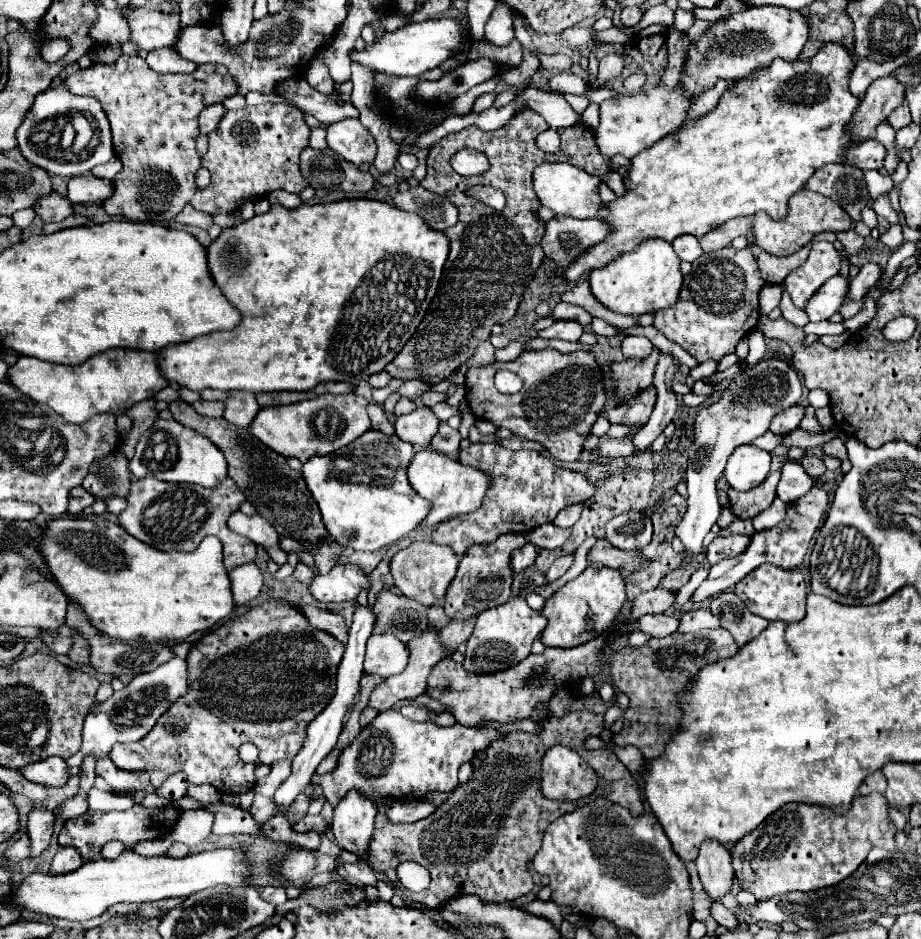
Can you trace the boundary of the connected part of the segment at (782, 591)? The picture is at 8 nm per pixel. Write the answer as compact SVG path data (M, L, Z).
M762 564L736 584L734 594L748 606L754 606L748 608L752 614L758 614L766 620L800 622L806 616L806 582L800 570L784 570L772 564Z

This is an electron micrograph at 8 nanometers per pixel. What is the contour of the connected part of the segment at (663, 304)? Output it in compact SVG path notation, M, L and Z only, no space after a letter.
M646 240L634 252L622 254L618 260L606 264L604 268L594 268L588 282L596 300L612 312L642 316L646 312L656 312L676 304L682 286L680 258L676 256L670 242Z

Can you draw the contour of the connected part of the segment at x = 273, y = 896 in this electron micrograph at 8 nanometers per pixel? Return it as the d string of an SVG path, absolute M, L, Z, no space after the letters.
M260 886L260 888L258 888L258 892L260 892L262 900L272 902L274 906L280 906L280 904L284 904L284 902L288 900L286 890L284 890L282 886Z

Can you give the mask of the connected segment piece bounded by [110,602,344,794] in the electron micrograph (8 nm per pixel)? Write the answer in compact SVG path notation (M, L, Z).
M264 602L250 608L244 616L234 618L230 624L206 634L188 656L188 682L190 692L184 700L170 706L166 714L178 714L178 722L170 722L170 716L162 716L160 722L136 744L116 744L110 758L122 770L146 770L154 788L172 772L184 772L190 784L208 782L218 792L244 794L256 784L256 762L246 764L238 756L238 748L244 742L252 742L260 750L260 764L272 764L276 760L298 754L306 738L306 726L326 708L328 700L336 692L336 668L342 660L344 644L332 638L328 632L308 626L308 620L300 612L284 602Z

